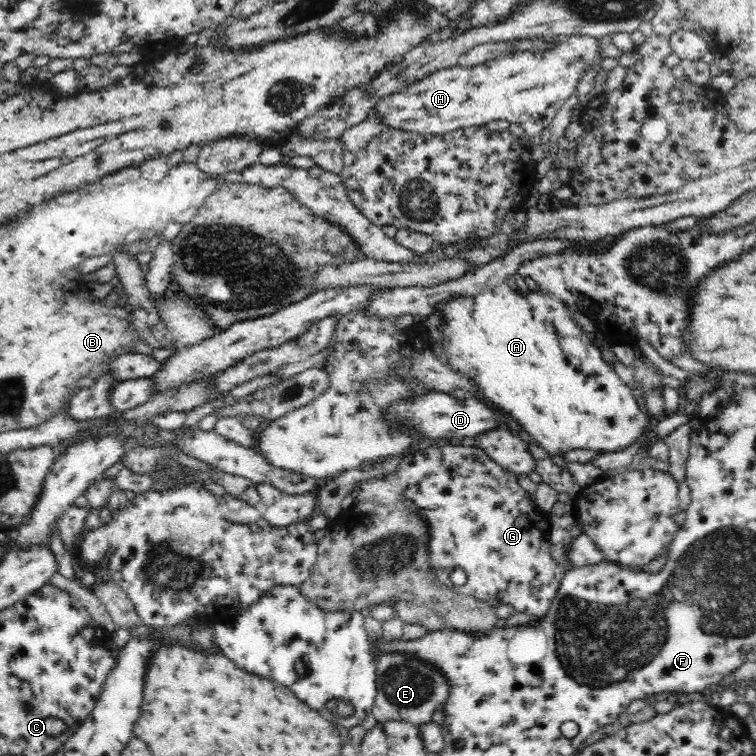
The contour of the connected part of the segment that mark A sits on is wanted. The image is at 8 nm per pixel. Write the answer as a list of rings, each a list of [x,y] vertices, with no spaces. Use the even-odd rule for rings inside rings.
[[[509,284],[504,285],[501,288],[495,288],[494,291],[486,291],[485,293],[479,293],[476,297],[456,297],[445,303],[440,303],[434,317],[432,318],[433,324],[429,330],[435,331],[442,337],[445,337],[447,342],[447,351],[450,354],[449,365],[459,373],[467,376],[472,381],[475,381],[480,389],[482,389],[482,395],[486,396],[486,400],[492,406],[495,406],[507,415],[507,418],[511,421],[513,427],[521,429],[525,436],[538,448],[543,455],[549,455],[550,457],[557,457],[560,455],[571,454],[578,450],[584,450],[585,452],[592,452],[593,454],[607,453],[607,452],[620,452],[626,450],[632,443],[644,440],[647,430],[653,426],[656,419],[653,416],[648,415],[646,409],[640,406],[640,403],[635,399],[632,390],[619,378],[618,373],[612,369],[608,361],[604,361],[604,354],[601,347],[601,343],[598,338],[598,333],[588,334],[582,331],[582,328],[578,327],[579,324],[571,316],[571,312],[562,301],[558,300],[558,297],[550,296],[548,293],[532,293],[526,292],[523,289],[522,292],[514,292],[514,288],[509,287]],[[499,292],[510,292],[507,295],[507,299],[503,300],[504,306],[501,307],[501,301],[499,298]]]

